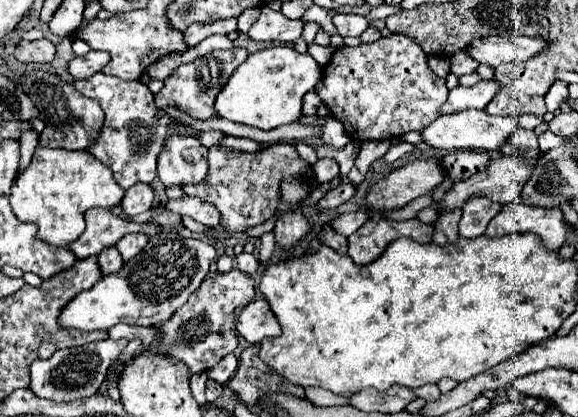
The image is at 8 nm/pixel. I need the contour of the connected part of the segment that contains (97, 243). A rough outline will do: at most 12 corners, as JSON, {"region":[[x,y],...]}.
{"region":[[106,209],[86,211],[86,229],[68,247],[98,255],[128,233],[152,237],[158,221],[132,223]]}

